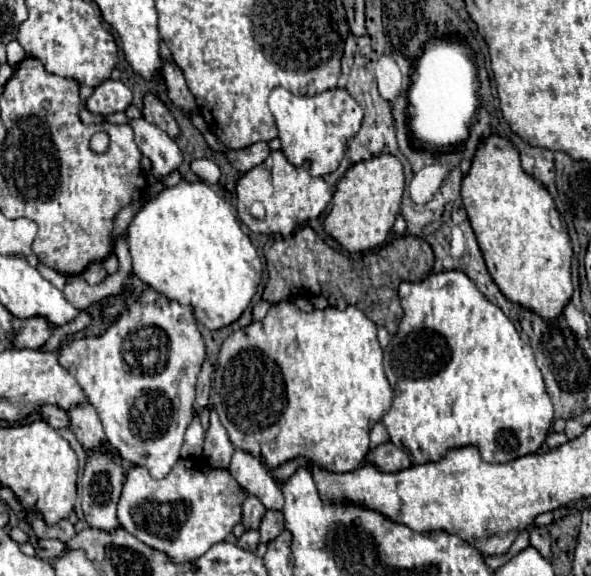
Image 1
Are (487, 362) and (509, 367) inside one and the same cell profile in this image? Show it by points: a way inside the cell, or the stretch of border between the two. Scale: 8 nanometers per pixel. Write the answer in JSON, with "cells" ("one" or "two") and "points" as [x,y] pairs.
{"cells":"one","points":[[498,364]]}

